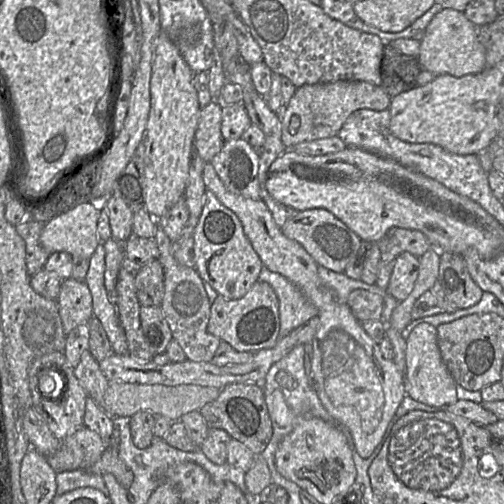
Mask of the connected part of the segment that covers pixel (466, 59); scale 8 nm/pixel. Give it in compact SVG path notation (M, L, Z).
M443 8L429 22L417 56L423 70L435 75L447 74L462 77L478 74L486 69L485 49L478 39L477 27L464 15L463 11Z

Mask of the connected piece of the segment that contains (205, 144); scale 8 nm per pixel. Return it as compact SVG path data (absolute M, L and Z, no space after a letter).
M212 101L201 109L194 137L194 152L206 163L222 149L225 139L221 134L222 110L224 104Z

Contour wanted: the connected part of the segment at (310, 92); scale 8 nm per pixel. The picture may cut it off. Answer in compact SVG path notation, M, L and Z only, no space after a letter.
M335 81L307 84L297 88L294 96L282 108L282 142L287 150L301 142L338 135L347 118L356 110L388 109L392 98L380 86L366 81Z

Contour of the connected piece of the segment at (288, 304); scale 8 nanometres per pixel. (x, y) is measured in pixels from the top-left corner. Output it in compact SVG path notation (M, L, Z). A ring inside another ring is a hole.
M263 266L259 274L259 281L268 283L278 297L280 339L317 316L317 308L284 276L272 272Z

